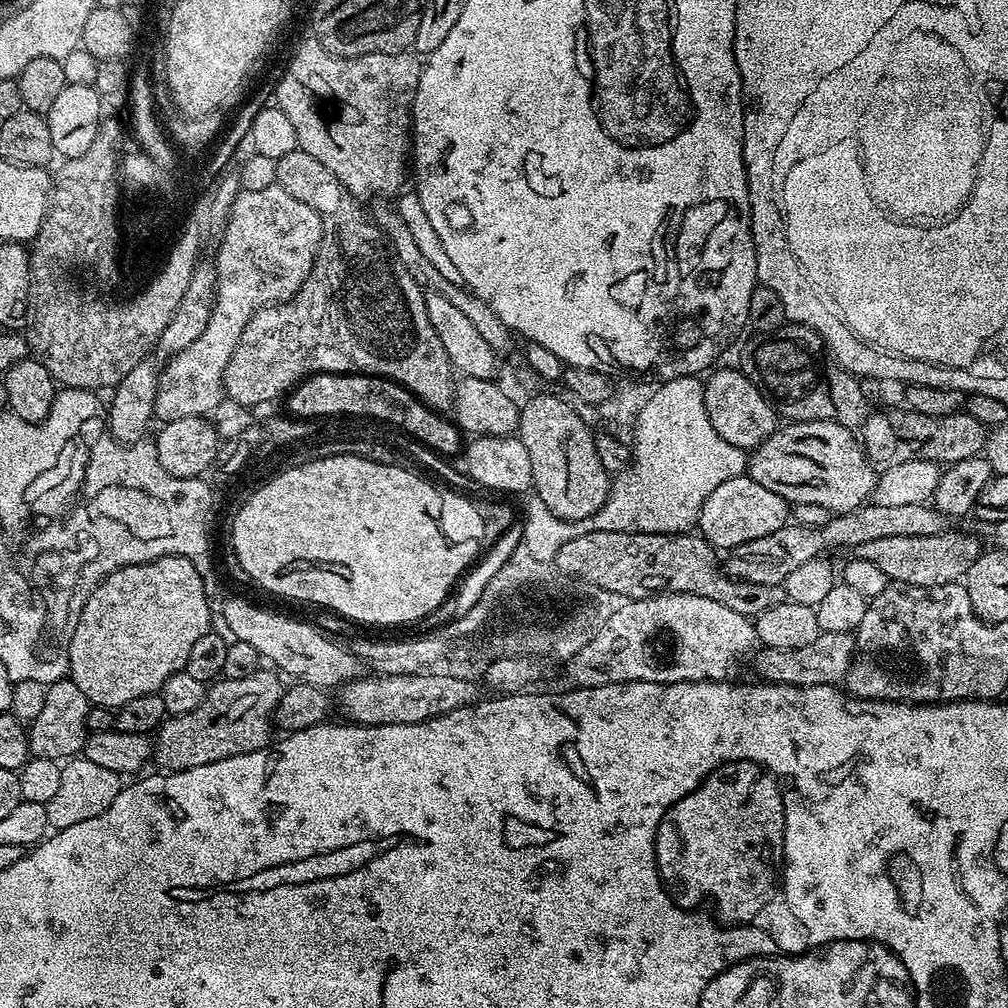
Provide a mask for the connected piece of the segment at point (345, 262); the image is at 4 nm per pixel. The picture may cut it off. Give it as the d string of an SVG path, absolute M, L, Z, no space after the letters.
M297 150L286 154L286 158L277 160L276 183L280 185L282 190L286 190L286 194L298 198L298 202L306 202L306 206L310 206L310 210L314 210L320 215L324 231L322 242L316 255L316 264L312 267L312 273L308 275L306 282L295 296L282 304L260 308L250 318L250 322L246 322L246 330L242 330L242 338L226 366L224 391L227 399L238 402L249 410L256 410L259 404L268 404L271 400L278 399L280 395L281 399L307 376L313 376L319 372L364 372L368 376L385 376L387 380L398 382L403 388L410 390L410 394L414 394L426 406L430 406L436 412L447 413L451 409L454 395L452 363L446 350L442 350L442 341L438 339L438 334L434 334L434 326L430 326L430 318L426 314L426 302L424 301L425 289L418 287L414 278L410 278L410 274L406 274L406 266L402 266L402 262L398 262L396 253L392 251L392 246L388 242L388 237L384 235L384 231L370 219L369 213L365 209L364 212L360 209L361 201L353 196L350 190L346 190L346 186L342 186L342 182L338 182L338 178L334 178L334 174L330 174L330 170L326 170L326 166L322 166L322 162L318 162L318 158L310 158L310 154Z

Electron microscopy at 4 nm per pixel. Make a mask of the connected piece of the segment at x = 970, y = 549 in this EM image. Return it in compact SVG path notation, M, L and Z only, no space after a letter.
M947 530L929 537L888 537L875 538L874 541L862 542L854 549L854 555L874 562L888 575L889 581L910 586L943 588L955 585L959 578L967 577L970 566L980 557L982 541L967 530L954 532Z

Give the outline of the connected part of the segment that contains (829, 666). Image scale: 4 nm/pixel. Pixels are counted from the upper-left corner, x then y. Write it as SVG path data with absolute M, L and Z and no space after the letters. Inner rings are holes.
M821 632L814 642L807 646L798 646L798 650L761 647L751 657L750 664L761 681L786 686L822 686L839 685L847 677L848 667L857 655L856 642L850 632Z

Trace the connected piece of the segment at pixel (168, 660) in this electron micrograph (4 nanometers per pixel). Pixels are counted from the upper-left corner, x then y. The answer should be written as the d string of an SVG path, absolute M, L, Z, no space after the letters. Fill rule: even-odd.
M163 556L149 564L114 570L96 585L86 598L86 606L82 606L68 651L68 676L86 694L89 705L115 710L133 698L159 693L166 678L187 669L194 642L212 628L214 608L208 605L204 584L205 577L198 574L194 562L181 556Z

